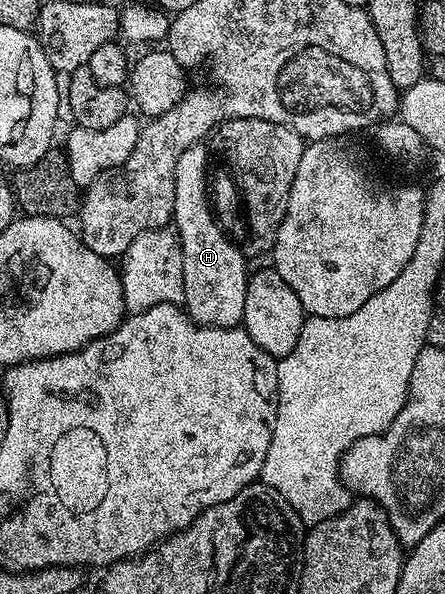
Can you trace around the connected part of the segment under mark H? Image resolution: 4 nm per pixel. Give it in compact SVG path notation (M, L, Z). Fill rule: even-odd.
M206 145L190 146L181 152L175 169L175 187L173 188L173 204L175 217L173 229L179 239L179 247L183 253L183 282L189 287L185 292L183 306L187 315L201 326L237 326L243 321L245 312L246 283L249 277L247 262L243 254L223 235L215 214L211 211L211 202L207 199L207 150ZM194 282L239 282L239 286L207 286L204 290L195 291Z

